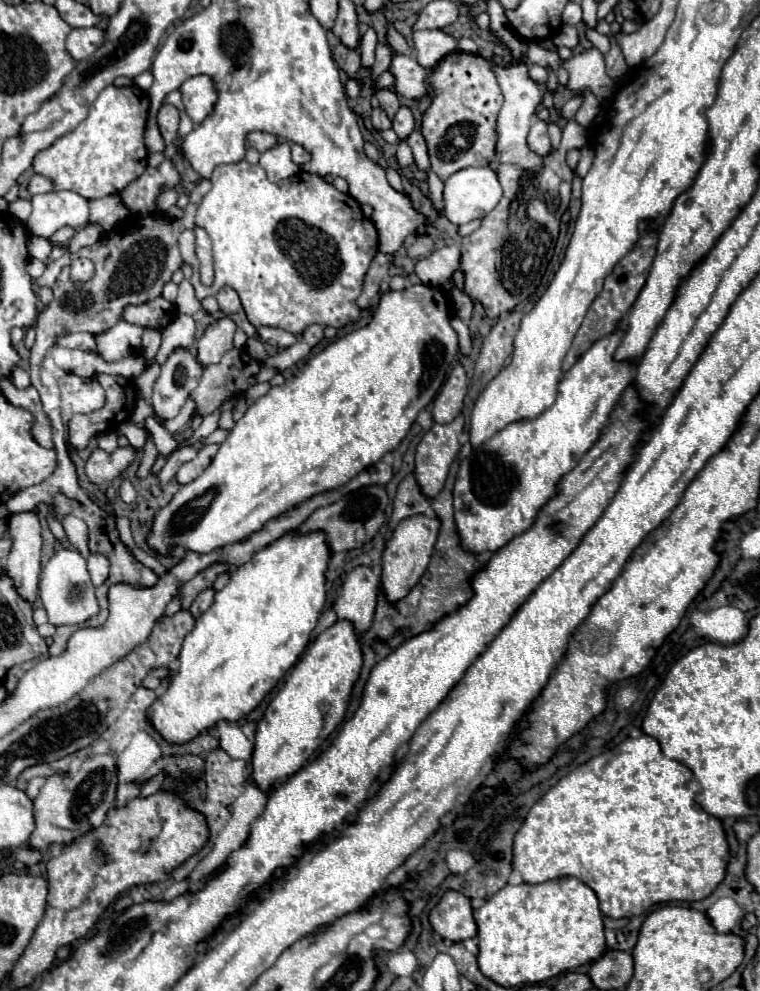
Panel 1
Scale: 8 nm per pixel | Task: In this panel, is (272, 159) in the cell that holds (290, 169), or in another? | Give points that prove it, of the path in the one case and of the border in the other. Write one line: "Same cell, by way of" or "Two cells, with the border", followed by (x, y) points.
Same cell, by way of (279, 167)

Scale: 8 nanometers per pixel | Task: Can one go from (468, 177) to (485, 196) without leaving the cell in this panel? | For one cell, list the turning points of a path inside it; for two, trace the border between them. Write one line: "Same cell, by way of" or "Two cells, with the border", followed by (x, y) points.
Same cell, by way of (478, 180)

